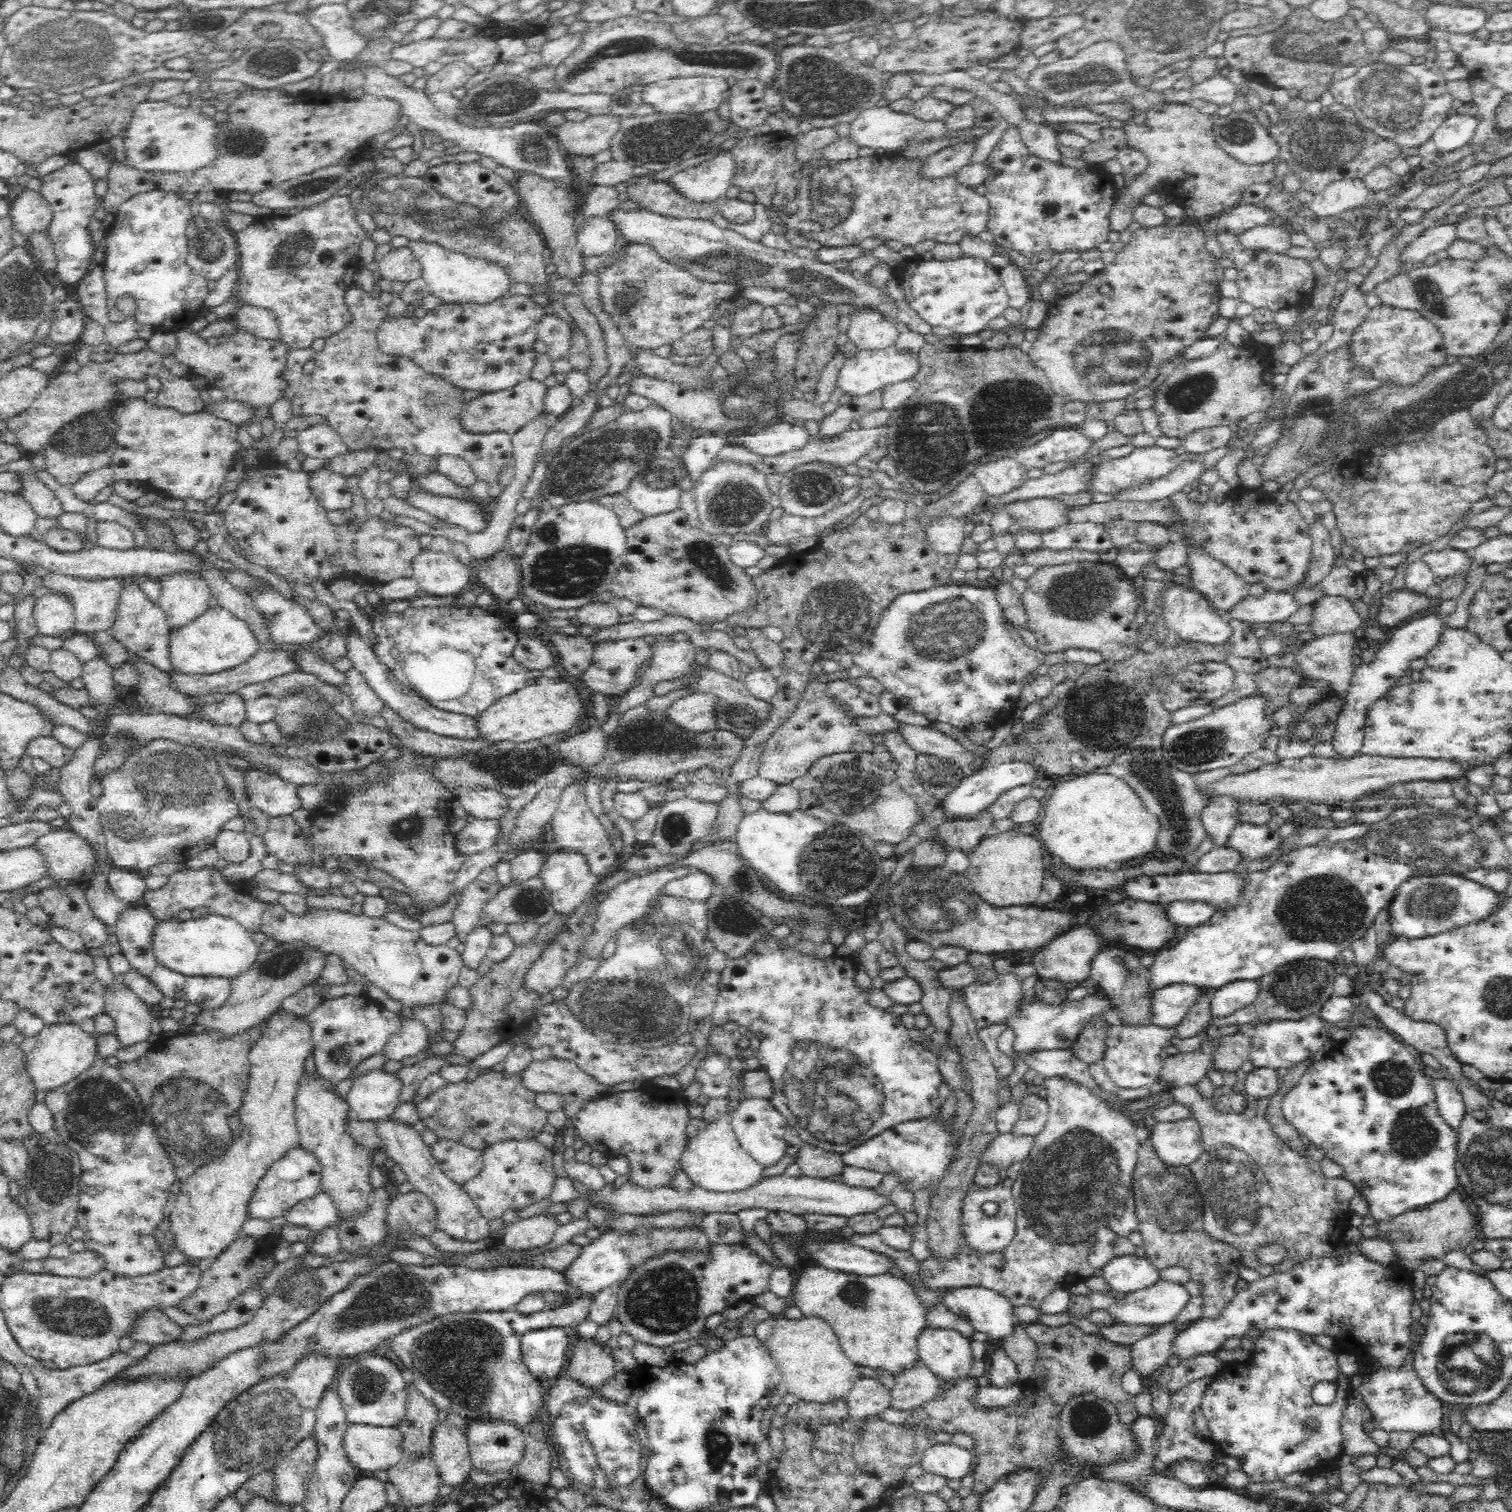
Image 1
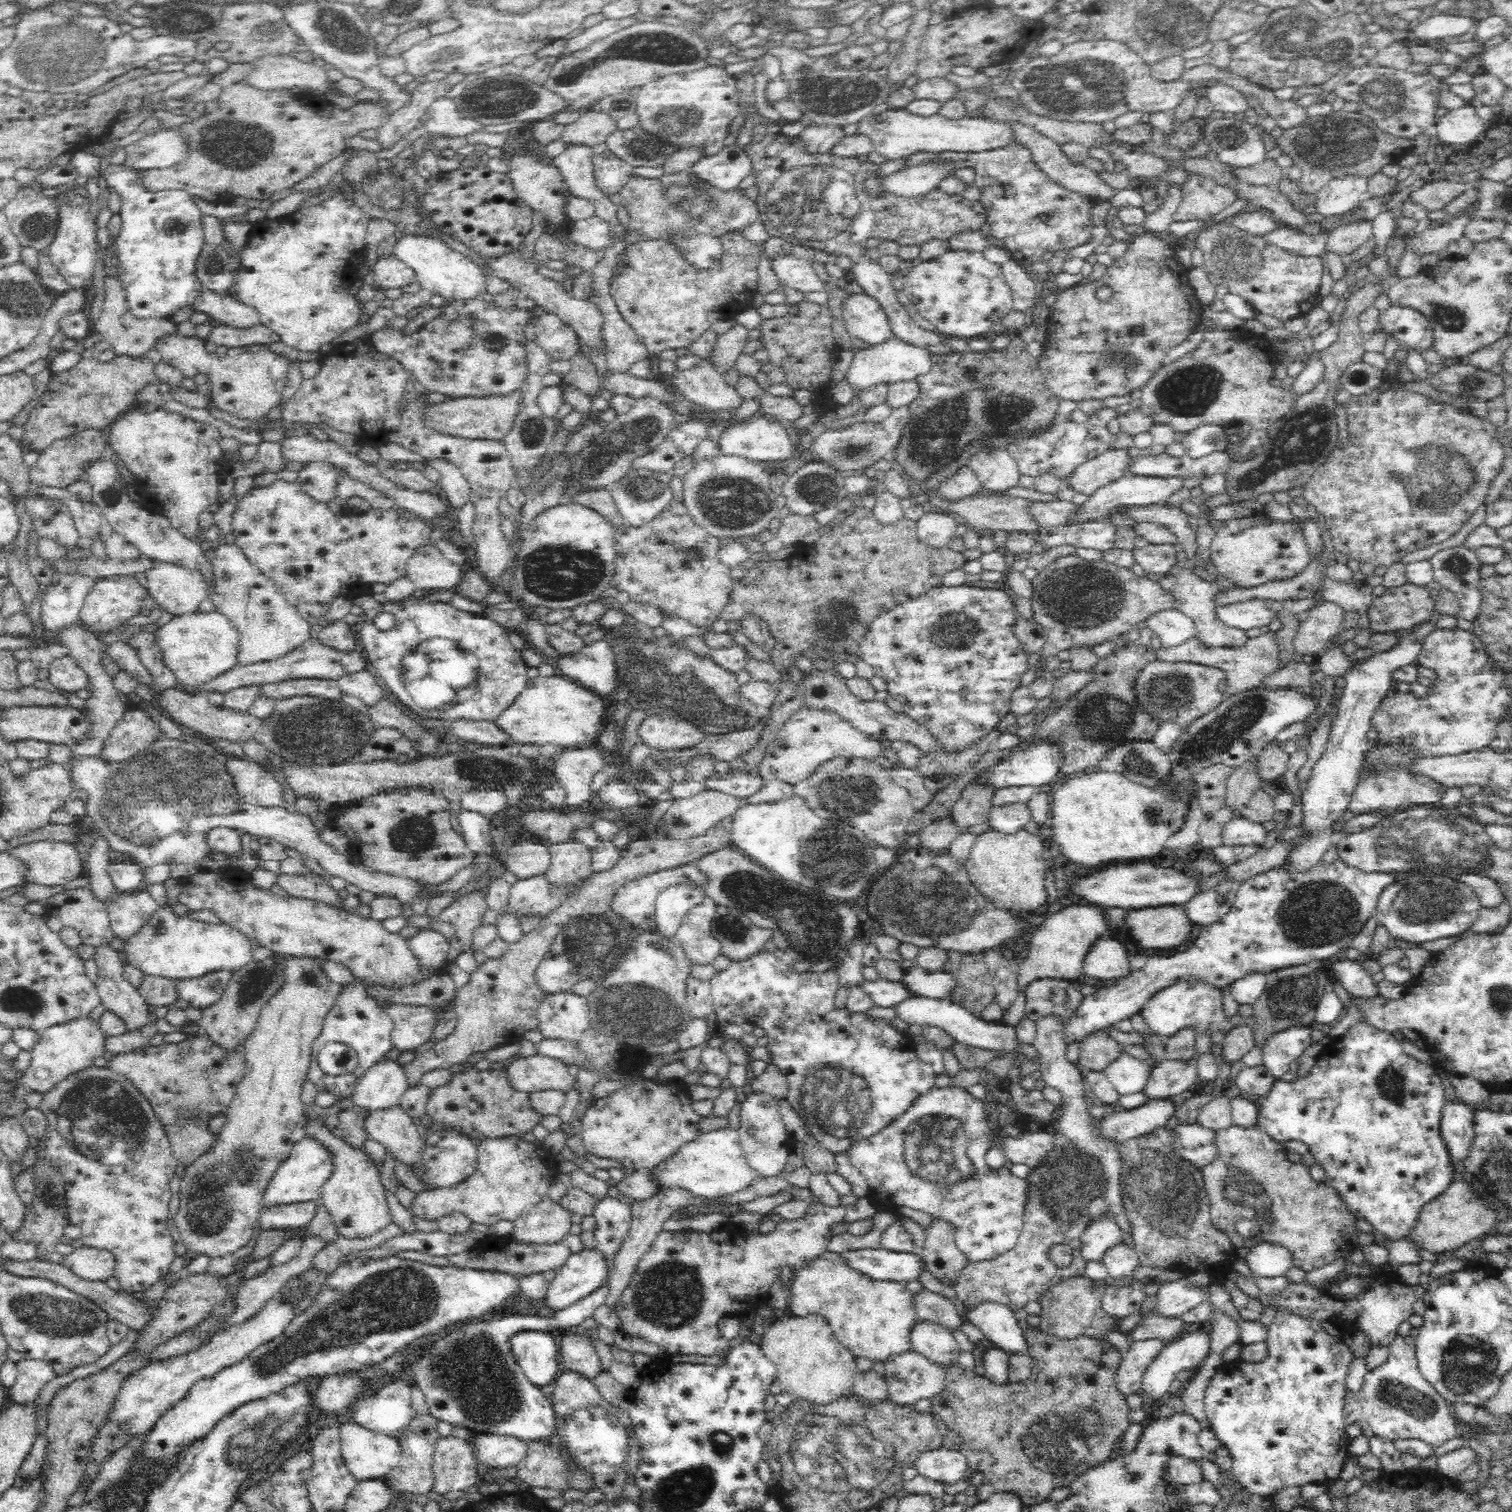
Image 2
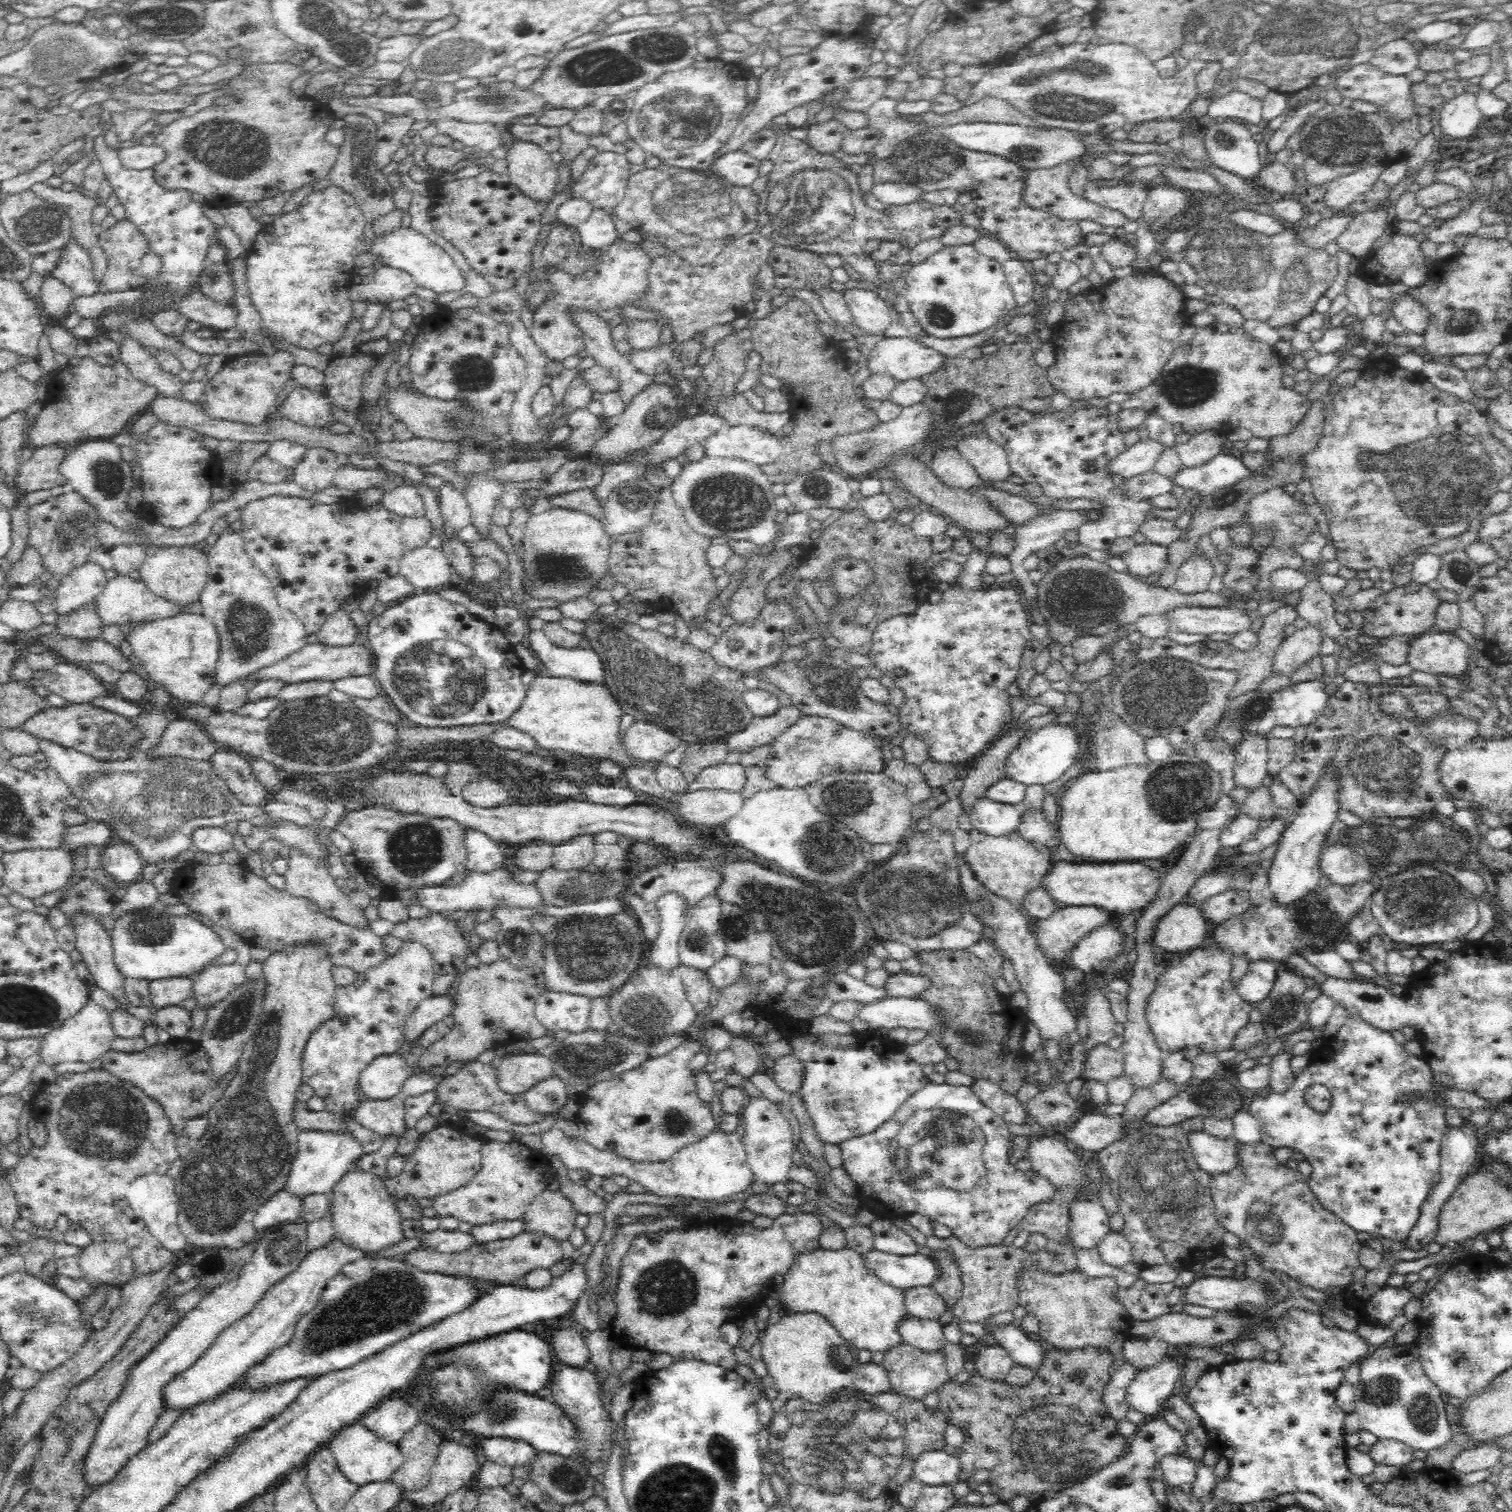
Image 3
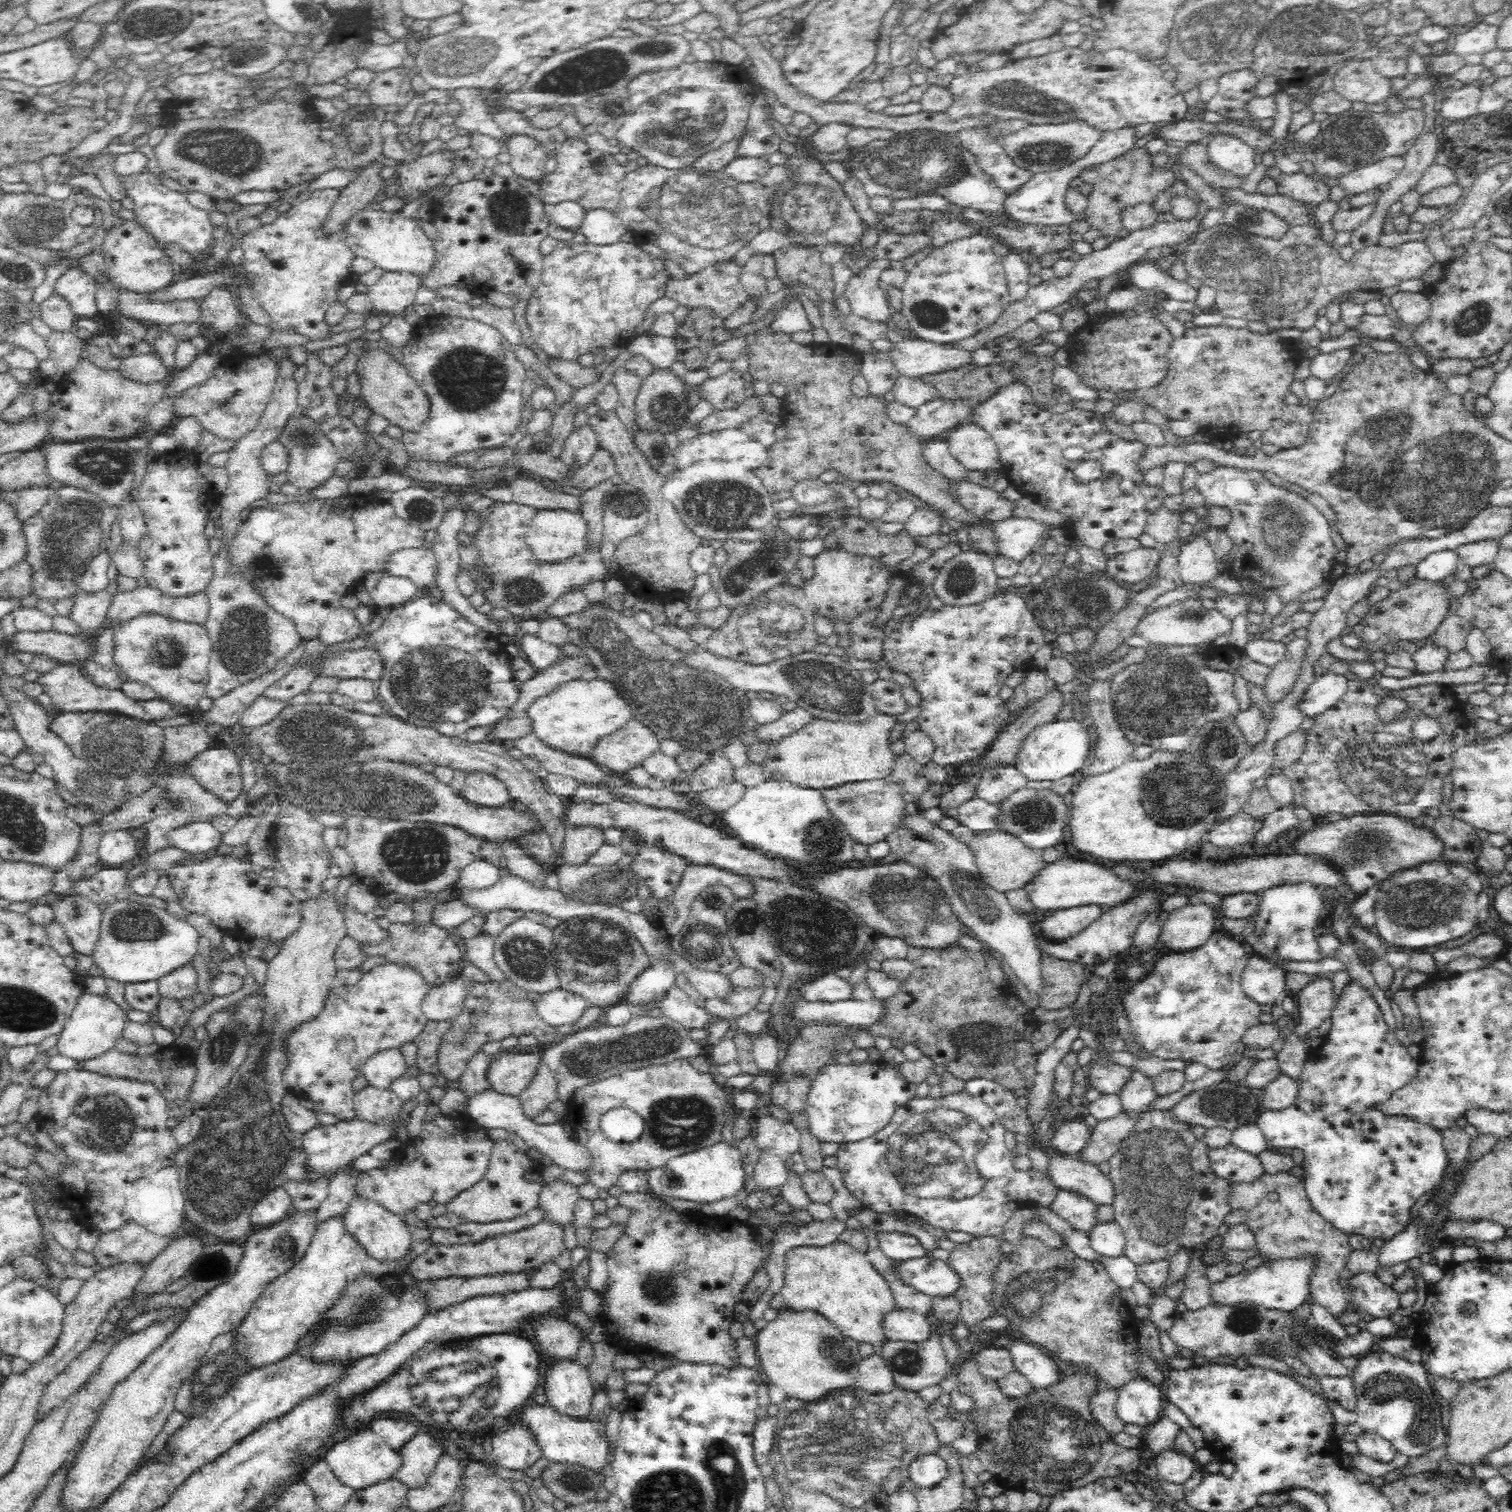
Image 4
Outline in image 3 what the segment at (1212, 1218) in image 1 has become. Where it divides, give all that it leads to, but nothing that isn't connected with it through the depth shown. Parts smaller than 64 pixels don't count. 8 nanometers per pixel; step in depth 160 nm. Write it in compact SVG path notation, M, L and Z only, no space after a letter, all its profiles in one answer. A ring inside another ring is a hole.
M1234 1134L1229 1138L1236 1145L1232 1168L1210 1174L1209 1188L1218 1223L1240 1238L1242 1244L1249 1246L1259 1259L1269 1260L1274 1271L1283 1272L1302 1285L1321 1291L1332 1286L1336 1292L1344 1291L1352 1283L1352 1274L1359 1266L1358 1257L1364 1247L1358 1241L1358 1231L1326 1208L1310 1187L1309 1180L1276 1158L1272 1145L1263 1140L1240 1142Z

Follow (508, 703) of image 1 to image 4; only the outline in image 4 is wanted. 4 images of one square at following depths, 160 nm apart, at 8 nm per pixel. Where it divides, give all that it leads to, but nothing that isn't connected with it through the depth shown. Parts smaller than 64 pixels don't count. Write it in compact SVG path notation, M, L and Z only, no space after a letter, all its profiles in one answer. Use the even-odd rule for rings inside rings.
M597 676L592 680L574 678L556 684L550 692L536 696L524 716L530 719L530 728L550 748L576 755L592 757L600 739L618 730L631 719L631 711L612 683Z

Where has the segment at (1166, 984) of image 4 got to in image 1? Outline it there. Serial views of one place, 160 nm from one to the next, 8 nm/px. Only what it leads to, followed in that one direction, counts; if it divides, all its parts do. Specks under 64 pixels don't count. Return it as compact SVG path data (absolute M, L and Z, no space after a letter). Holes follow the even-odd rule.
M1170 984L1154 989L1152 1014L1153 1023L1160 1026L1176 1026L1196 998L1198 987L1192 984Z

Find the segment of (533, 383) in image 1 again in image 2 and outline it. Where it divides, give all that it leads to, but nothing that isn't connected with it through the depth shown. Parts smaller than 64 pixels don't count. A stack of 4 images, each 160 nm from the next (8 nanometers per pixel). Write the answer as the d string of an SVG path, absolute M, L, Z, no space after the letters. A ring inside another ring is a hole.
M521 388L510 394L484 397L457 397L450 401L434 404L427 412L432 428L459 438L503 440L514 427L514 421L525 407L524 391Z

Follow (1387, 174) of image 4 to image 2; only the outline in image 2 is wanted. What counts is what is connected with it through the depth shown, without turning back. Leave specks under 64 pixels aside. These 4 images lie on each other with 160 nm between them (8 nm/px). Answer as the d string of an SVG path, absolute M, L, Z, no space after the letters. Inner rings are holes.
M1347 176L1332 179L1315 194L1315 210L1322 217L1344 214L1360 206L1360 196L1367 191L1367 179Z

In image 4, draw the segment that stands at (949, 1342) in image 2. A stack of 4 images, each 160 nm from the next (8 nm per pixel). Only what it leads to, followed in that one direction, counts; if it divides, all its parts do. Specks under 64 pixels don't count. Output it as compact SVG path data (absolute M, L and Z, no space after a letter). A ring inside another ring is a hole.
M896 1309L884 1319L884 1328L889 1341L921 1343L937 1333L935 1327L919 1312Z

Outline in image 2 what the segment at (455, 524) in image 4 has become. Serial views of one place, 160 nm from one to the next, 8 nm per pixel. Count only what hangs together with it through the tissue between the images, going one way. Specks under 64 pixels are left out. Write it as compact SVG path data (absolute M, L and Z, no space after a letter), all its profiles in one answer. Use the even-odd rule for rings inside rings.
M440 458L430 461L430 468L436 469L439 474L438 482L449 504L460 508L469 502L470 483L458 466L450 460Z

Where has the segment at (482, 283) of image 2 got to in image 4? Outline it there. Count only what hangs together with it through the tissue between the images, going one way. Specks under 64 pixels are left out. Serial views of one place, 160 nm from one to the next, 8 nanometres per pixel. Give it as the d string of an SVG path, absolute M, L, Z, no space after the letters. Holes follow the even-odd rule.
M362 209L348 220L348 245L355 256L369 258L376 268L390 272L410 273L420 280L433 275L438 264L434 242L428 238L413 219L389 213Z

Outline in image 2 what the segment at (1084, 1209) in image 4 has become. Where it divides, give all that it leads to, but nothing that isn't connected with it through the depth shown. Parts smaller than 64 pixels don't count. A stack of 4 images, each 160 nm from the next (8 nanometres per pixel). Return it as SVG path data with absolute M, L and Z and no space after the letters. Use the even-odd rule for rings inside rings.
M1100 1219L1090 1224L1081 1238L1081 1255L1088 1263L1098 1263L1111 1248L1124 1242L1124 1232L1114 1221Z

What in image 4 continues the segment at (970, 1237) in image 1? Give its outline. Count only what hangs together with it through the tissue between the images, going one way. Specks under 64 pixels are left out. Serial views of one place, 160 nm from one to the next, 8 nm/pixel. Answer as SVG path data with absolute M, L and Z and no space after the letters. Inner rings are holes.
M966 1089L960 1092L946 1092L940 1098L931 1098L926 1096L924 1098L915 1097L908 1100L902 1106L899 1106L890 1122L881 1128L876 1134L866 1138L856 1140L856 1142L839 1143L839 1151L835 1154L837 1158L837 1169L841 1172L844 1185L854 1194L854 1196L862 1203L866 1204L868 1208L877 1213L884 1213L889 1215L904 1212L908 1215L913 1214L919 1218L932 1224L936 1228L942 1230L957 1230L972 1234L972 1236L1000 1236L1004 1230L1004 1226L1011 1219L1011 1216L1016 1210L1021 1208L1033 1207L1035 1204L1040 1206L1050 1207L1054 1202L1060 1190L1052 1183L1052 1179L1040 1171L1031 1167L1028 1170L1018 1170L1012 1165L1013 1155L1006 1147L1004 1141L1004 1134L1006 1134L1004 1125L998 1120L994 1110L987 1104L982 1102L980 1096L972 1096Z

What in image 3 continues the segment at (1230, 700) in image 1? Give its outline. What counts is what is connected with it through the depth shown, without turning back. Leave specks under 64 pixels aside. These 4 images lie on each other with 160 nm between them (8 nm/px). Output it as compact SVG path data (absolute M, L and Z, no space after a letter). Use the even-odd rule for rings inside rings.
M1294 605L1277 606L1276 610L1268 615L1265 615L1263 627L1257 631L1258 642L1250 650L1238 650L1234 646L1230 646L1226 641L1206 640L1195 644L1179 644L1171 641L1170 638L1161 638L1155 640L1150 648L1143 648L1139 652L1142 661L1154 661L1160 657L1172 657L1188 662L1201 664L1209 669L1222 669L1236 675L1236 682L1228 692L1228 698L1234 698L1238 694L1244 694L1250 690L1256 690L1258 685L1264 680L1272 676L1275 672L1273 668L1274 656L1281 645L1281 642L1286 638L1284 627L1292 624L1297 617L1297 609Z

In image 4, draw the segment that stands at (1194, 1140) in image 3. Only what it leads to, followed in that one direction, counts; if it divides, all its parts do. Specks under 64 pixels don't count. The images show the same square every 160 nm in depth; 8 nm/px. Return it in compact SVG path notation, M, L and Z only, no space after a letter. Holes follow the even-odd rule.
M1204 1142L1208 1167L1218 1179L1226 1182L1254 1181L1263 1172L1257 1155L1238 1148L1234 1143L1212 1148Z

